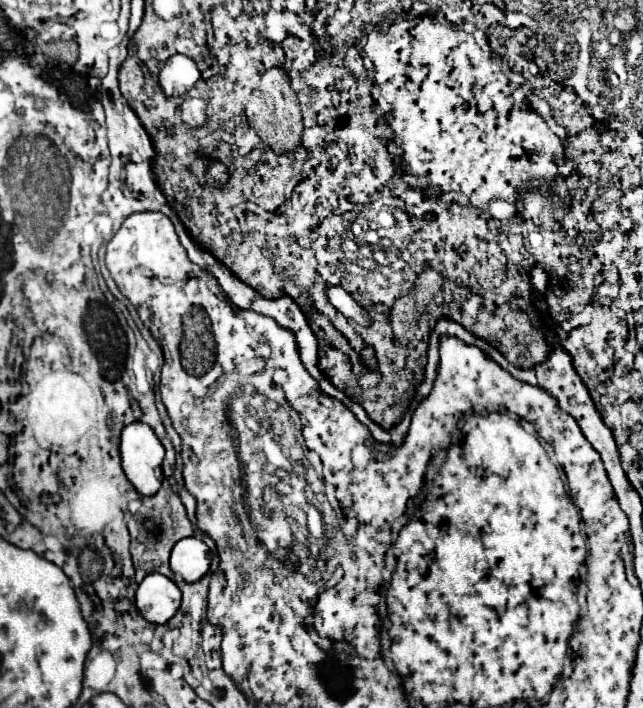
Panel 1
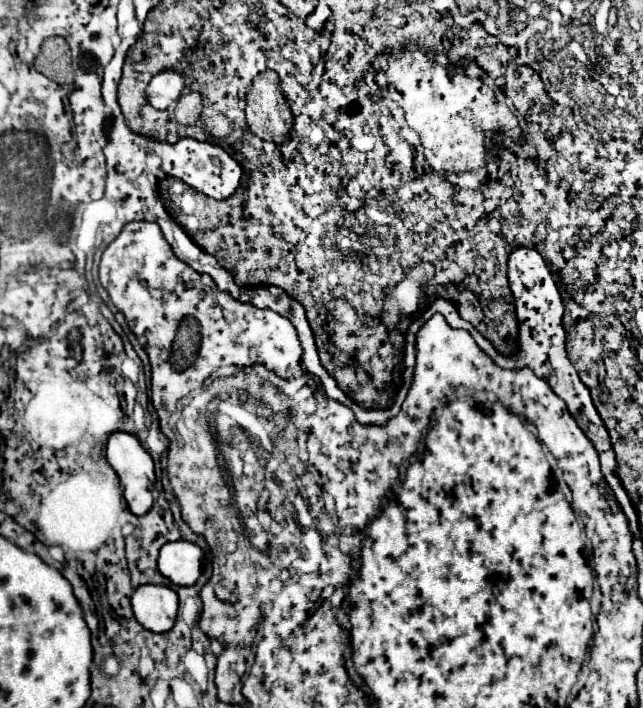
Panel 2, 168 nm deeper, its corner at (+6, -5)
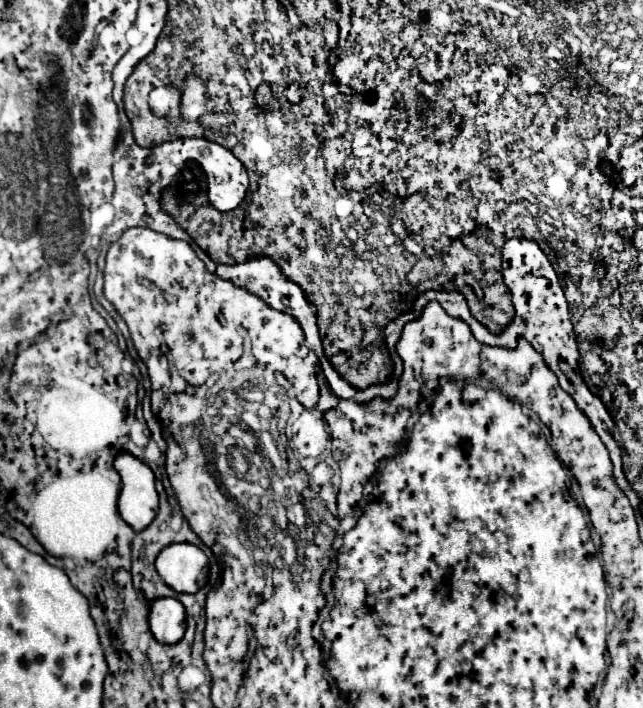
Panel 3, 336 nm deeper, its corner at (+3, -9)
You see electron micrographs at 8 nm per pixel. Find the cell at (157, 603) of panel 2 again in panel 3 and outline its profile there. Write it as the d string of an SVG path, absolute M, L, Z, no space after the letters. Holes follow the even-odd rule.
M160 598L148 604L148 624L154 638L162 644L176 644L186 630L184 606L176 598Z

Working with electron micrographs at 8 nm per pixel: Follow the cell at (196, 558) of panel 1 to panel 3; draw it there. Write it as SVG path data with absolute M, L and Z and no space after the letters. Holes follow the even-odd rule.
M170 544L156 558L160 578L176 592L194 594L204 586L202 574L208 566L208 556L194 544Z

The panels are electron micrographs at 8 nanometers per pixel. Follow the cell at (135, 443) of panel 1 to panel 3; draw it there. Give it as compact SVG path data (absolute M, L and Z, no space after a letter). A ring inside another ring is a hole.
M118 452L114 468L122 478L122 492L118 498L118 510L126 524L134 530L146 528L158 512L156 478L150 466L138 460L130 452Z

